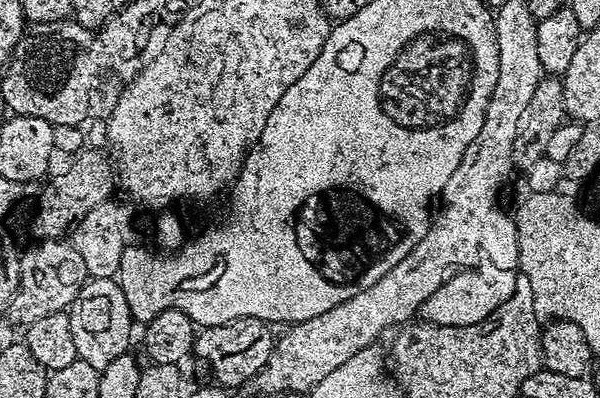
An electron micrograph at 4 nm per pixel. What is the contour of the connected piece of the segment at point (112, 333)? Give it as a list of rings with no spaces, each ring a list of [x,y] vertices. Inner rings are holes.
[[[94,277],[85,282],[77,297],[78,306],[69,310],[70,327],[74,336],[77,358],[103,372],[116,358],[127,354],[132,337],[134,318],[129,311],[125,293],[117,280]]]

